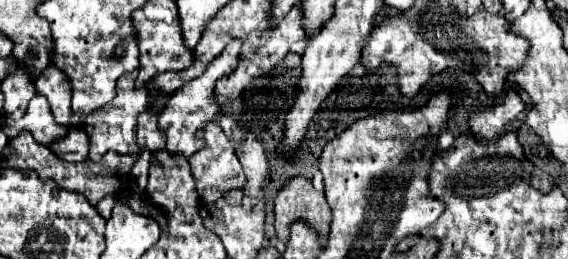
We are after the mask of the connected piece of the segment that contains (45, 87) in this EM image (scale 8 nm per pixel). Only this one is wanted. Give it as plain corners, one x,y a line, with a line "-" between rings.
49,66
35,82
37,94
43,94
49,100
49,106
53,110
53,116
59,124
67,126
71,118
71,84
67,84
67,78
59,74
61,70

